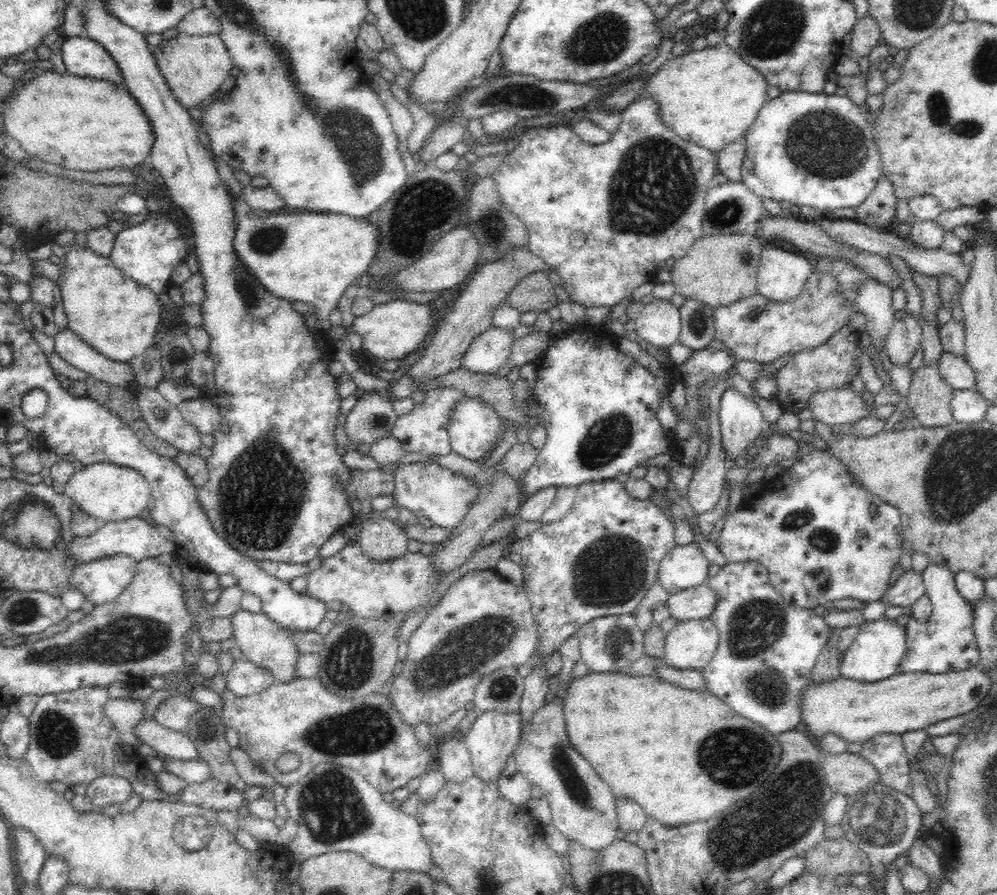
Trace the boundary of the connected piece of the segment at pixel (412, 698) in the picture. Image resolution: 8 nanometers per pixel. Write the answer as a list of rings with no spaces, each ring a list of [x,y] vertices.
[[[495,569],[470,571],[453,582],[425,616],[408,642],[406,658],[400,662],[402,670],[395,676],[388,701],[412,729],[420,723],[438,724],[461,708],[472,706],[476,686],[496,669],[516,669],[528,665],[539,641],[537,624],[531,613],[531,602],[522,586],[502,578]]]

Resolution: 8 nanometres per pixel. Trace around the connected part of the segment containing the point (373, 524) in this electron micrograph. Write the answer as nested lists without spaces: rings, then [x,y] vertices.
[[[380,512],[366,518],[358,534],[360,549],[374,561],[392,561],[402,557],[407,552],[409,540],[396,521]]]

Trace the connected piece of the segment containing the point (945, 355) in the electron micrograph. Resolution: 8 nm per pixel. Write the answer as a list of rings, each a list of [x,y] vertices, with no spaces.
[[[943,351],[938,358],[938,374],[956,390],[974,388],[974,371],[962,355]]]

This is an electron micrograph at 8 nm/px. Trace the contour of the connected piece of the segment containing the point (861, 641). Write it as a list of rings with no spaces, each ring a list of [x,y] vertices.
[[[884,617],[876,621],[866,621],[859,628],[855,641],[844,653],[844,658],[839,664],[841,675],[862,682],[876,682],[890,678],[899,672],[899,664],[906,649],[907,633],[898,622]]]

